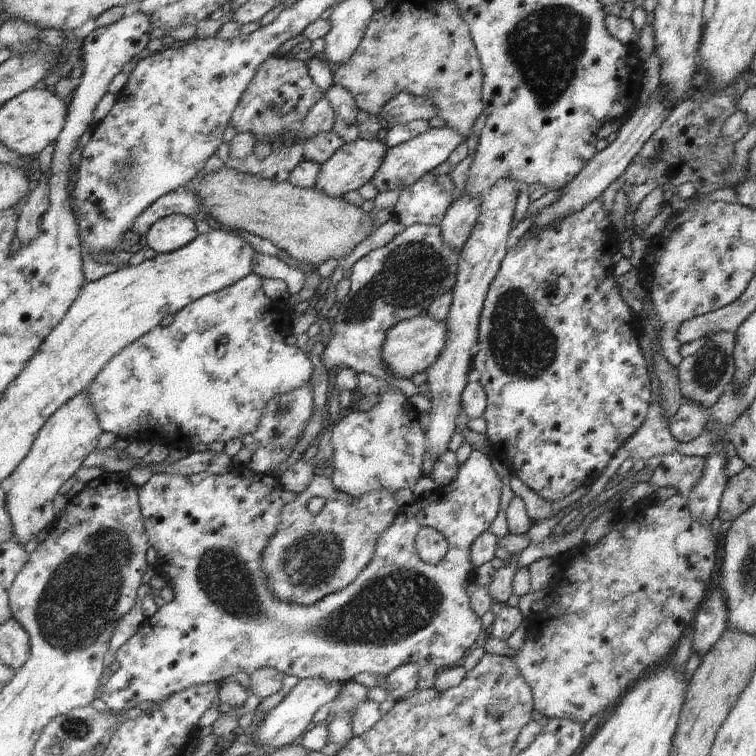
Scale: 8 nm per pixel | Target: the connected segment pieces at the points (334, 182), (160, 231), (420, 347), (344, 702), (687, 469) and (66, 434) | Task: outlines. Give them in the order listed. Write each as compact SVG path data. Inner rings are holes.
M359 138L356 141L345 143L337 149L337 152L327 162L322 164L319 180L314 187L333 198L342 198L351 190L369 192L370 184L379 168L381 168L388 153L388 148L389 146L383 140Z
M187 215L165 217L151 227L145 240L158 254L178 251L200 235L196 221L197 218Z
M427 313L405 320L393 327L383 345L382 357L386 367L395 377L413 378L415 374L427 372L427 369L438 359L447 342L448 329L446 321L437 322Z
M355 681L345 682L343 692L329 706L328 714L332 716L327 725L329 742L345 744L355 736L352 732L352 712L360 702L367 700L367 692L367 687Z
M701 457L663 458L661 464L653 470L647 484L654 489L661 486L676 488L677 494L687 496L696 485L703 467L704 460Z
M87 390L68 400L45 423L30 454L7 483L6 507L13 521L15 540L24 545L41 534L42 530L53 526L57 519L53 512L57 492L81 468L85 459L98 450L103 433Z

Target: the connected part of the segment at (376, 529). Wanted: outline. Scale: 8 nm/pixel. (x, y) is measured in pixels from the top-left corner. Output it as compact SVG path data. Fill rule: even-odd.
M315 475L305 492L297 495L295 501L287 503L282 512L282 524L271 539L264 555L264 569L268 574L268 585L275 596L284 601L302 605L312 605L327 595L342 590L354 583L368 564L374 559L375 549L382 534L394 523L403 507L399 506L389 491L373 491L369 495L354 497L339 491L333 480L323 475ZM311 498L325 498L324 507L316 514L309 512Z

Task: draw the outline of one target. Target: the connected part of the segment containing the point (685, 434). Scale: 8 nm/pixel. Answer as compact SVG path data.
M683 400L677 412L668 420L668 429L678 443L689 442L705 431L704 424L707 419L709 410Z

